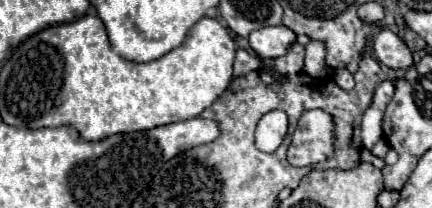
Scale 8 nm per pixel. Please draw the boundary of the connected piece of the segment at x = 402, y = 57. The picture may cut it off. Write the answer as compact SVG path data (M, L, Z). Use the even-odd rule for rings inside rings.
M382 29L374 37L374 55L390 69L408 69L412 65L412 53L408 45L390 29Z

